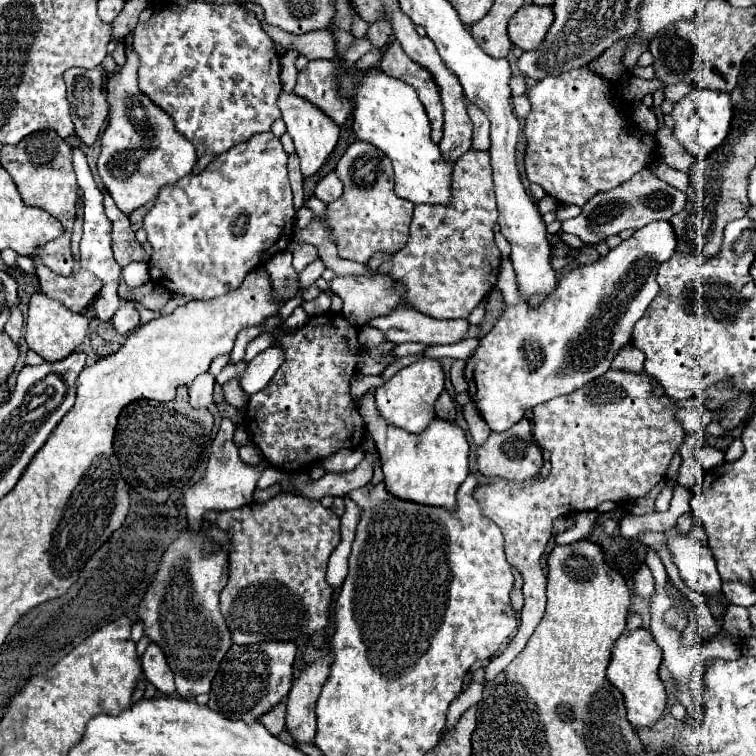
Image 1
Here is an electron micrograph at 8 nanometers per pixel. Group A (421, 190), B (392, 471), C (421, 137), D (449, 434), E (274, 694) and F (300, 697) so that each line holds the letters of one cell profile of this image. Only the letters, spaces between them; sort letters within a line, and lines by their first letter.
A C
B D
E
F

